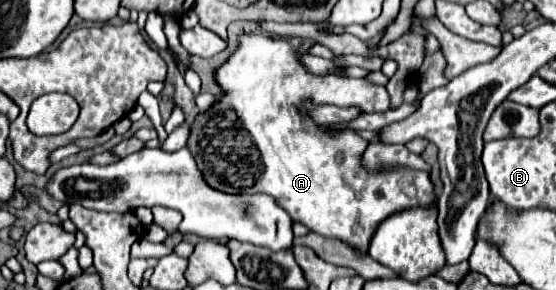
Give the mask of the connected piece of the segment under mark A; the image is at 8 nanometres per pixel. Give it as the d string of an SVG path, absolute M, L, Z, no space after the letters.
M256 33L240 37L238 51L216 71L216 79L224 89L224 97L210 111L198 115L192 121L192 133L188 139L188 147L210 187L224 193L244 193L244 189L246 193L268 193L288 211L292 221L306 225L312 233L322 237L332 237L344 241L346 245L356 245L360 253L368 253L366 249L374 231L390 215L412 207L432 207L436 203L438 197L426 171L396 169L378 175L366 173L360 167L360 155L368 141L362 141L350 129L330 137L306 115L302 107L304 99L312 99L315 105L354 106L362 113L382 113L390 109L390 95L384 87L364 79L310 75L298 63L296 53L286 41Z

